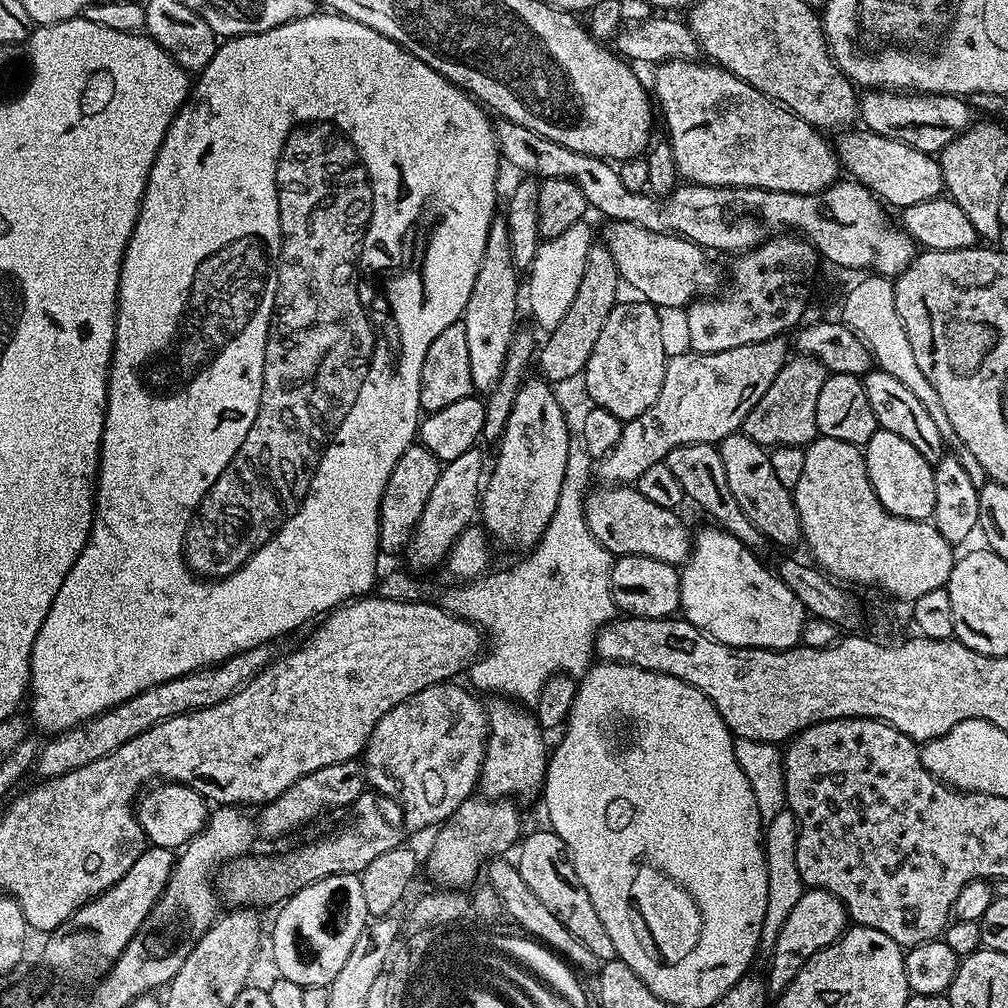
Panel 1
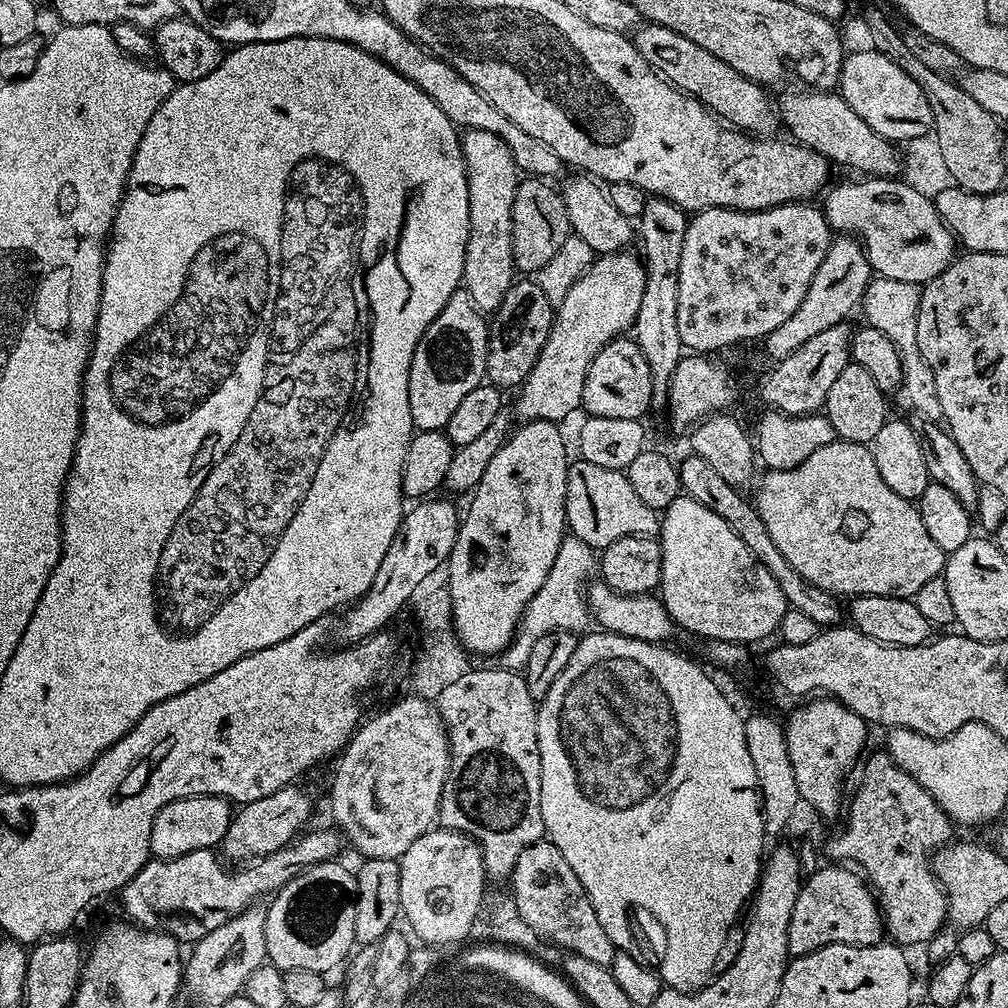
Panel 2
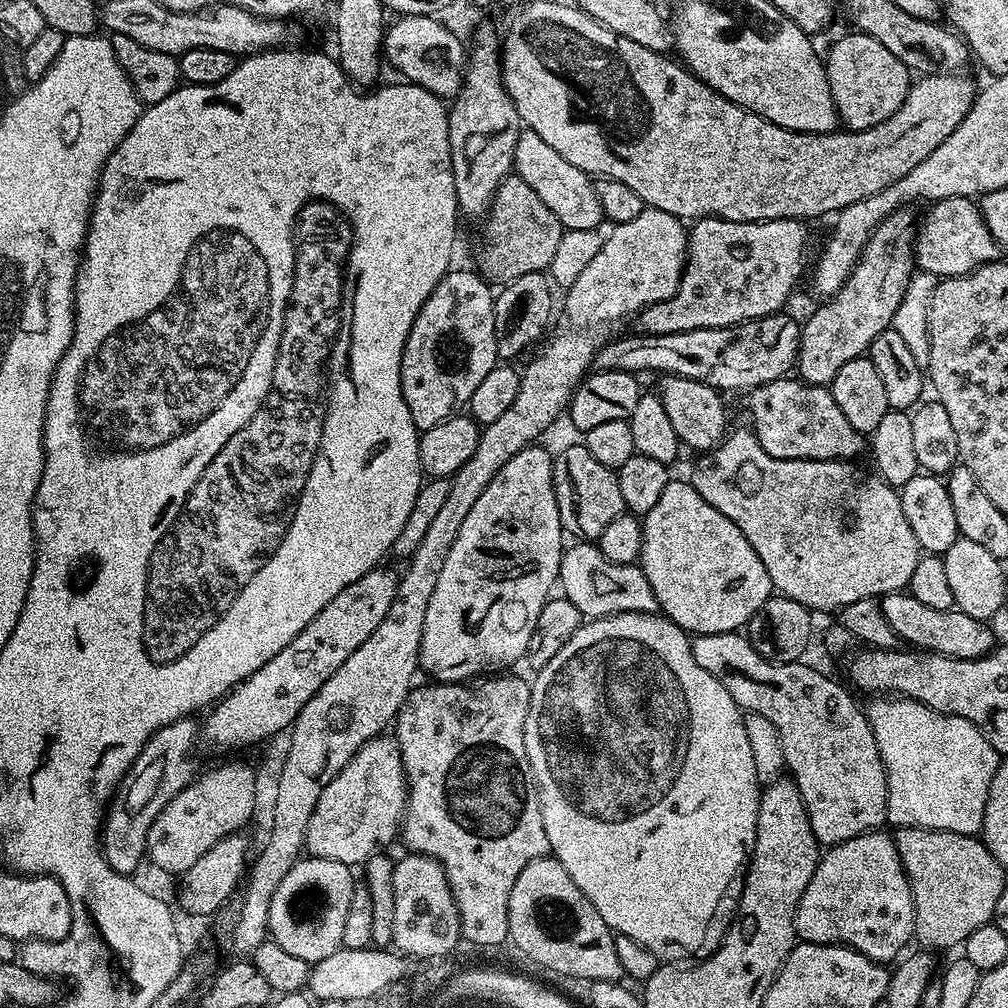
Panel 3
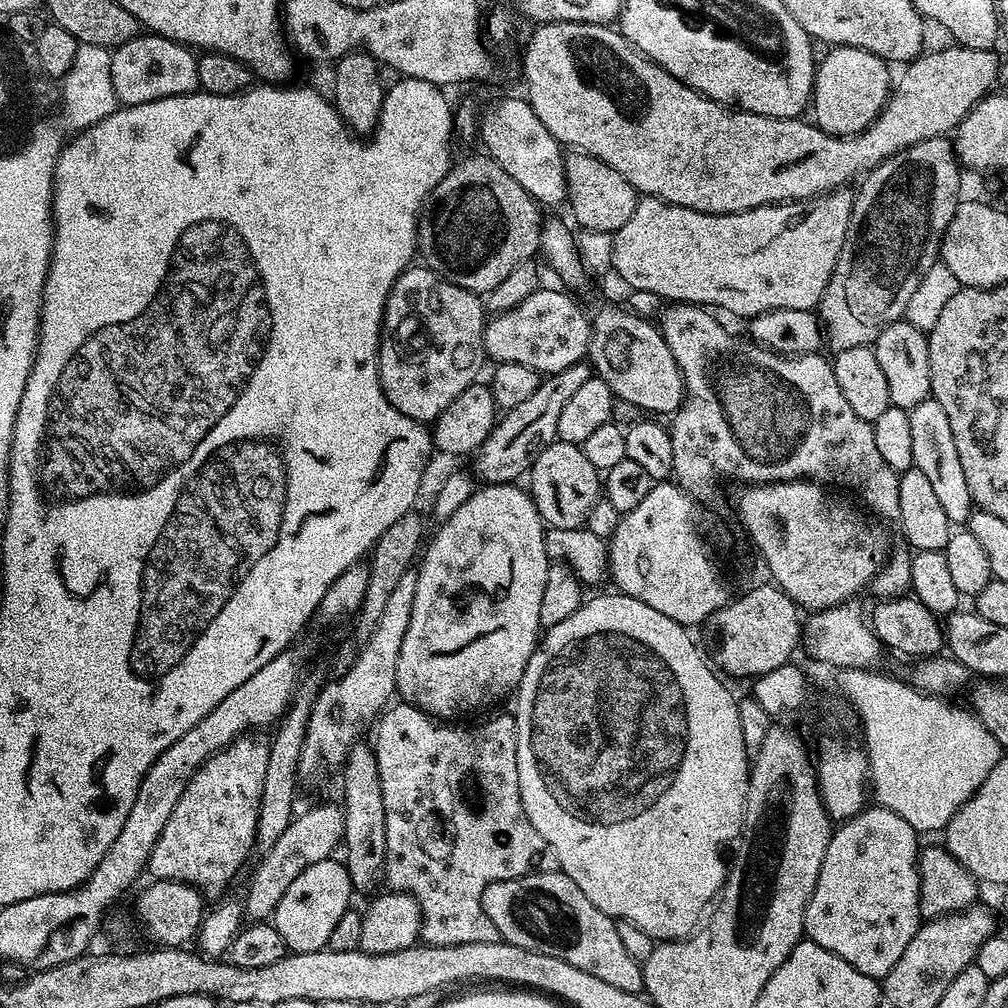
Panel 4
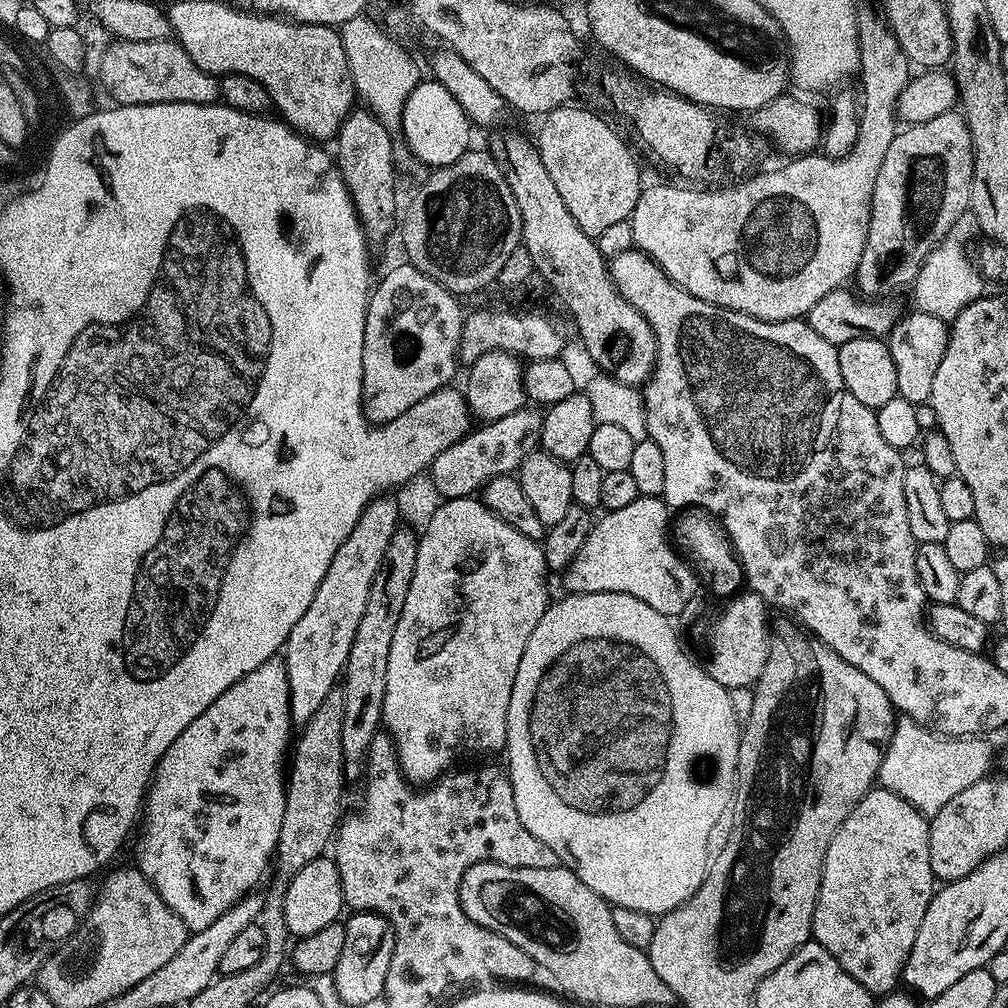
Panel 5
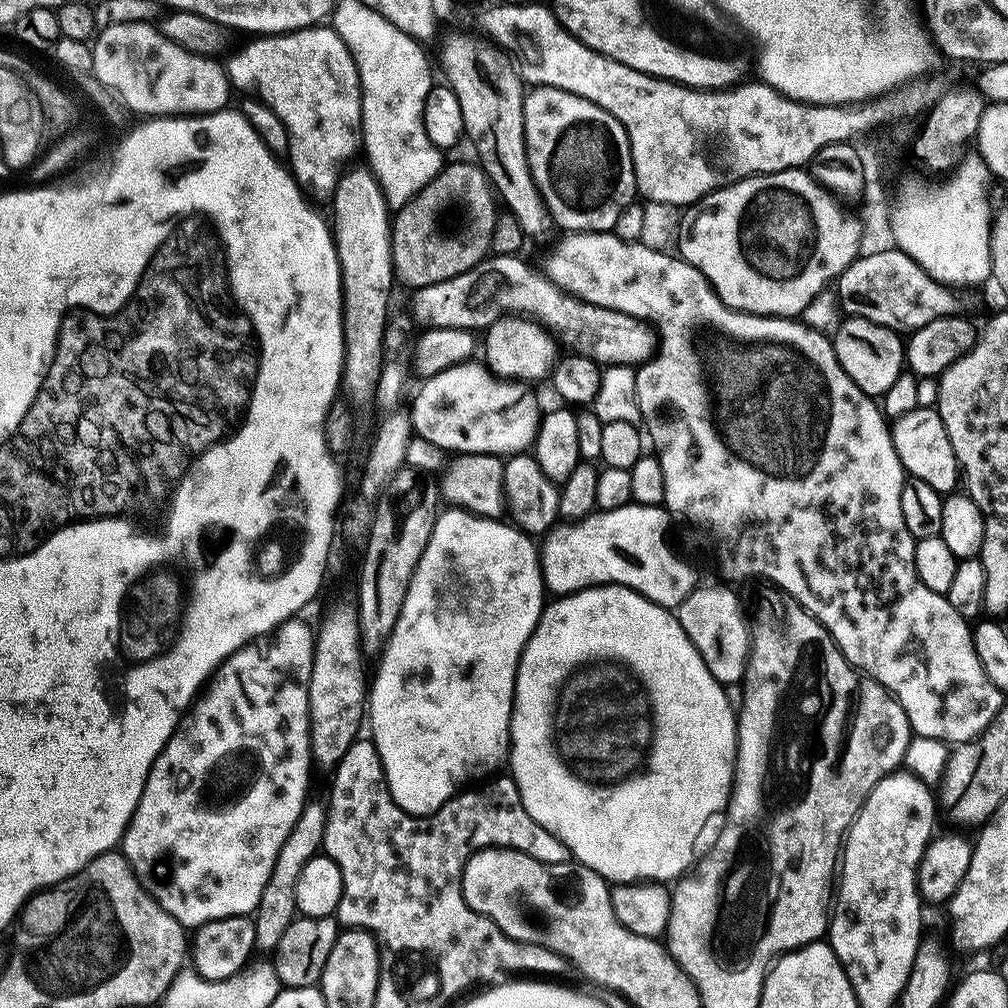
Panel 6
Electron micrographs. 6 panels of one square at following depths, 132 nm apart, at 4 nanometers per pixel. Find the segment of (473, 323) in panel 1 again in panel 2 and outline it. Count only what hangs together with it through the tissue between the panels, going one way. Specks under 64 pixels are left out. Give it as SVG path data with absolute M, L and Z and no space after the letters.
M469 128L463 133L460 149L470 190L470 230L466 238L462 288L470 294L476 308L492 314L518 276L512 245L512 215L514 194L522 176L514 162L514 154L510 154L506 142L502 142L498 134Z

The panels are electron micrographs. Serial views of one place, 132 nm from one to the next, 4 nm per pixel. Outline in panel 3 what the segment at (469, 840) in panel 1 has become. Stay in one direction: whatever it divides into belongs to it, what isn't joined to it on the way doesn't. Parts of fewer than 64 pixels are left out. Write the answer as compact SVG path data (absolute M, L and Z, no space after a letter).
M404 854L401 860L397 859L394 863L394 926L392 927L392 942L391 947L397 953L403 954L405 957L413 958L417 956L420 960L432 960L435 956L448 956L456 948L456 943L461 943L462 937L460 934L460 915L456 909L456 903L452 897L452 891L448 885L448 879L443 868L436 861L431 860L429 856L418 856L415 854Z

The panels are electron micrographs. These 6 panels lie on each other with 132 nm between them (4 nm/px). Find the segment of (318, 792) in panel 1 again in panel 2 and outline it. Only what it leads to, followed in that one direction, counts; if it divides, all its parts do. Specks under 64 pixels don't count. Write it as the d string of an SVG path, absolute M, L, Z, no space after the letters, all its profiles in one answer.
M300 786L283 788L266 798L258 798L258 802L250 802L235 809L222 841L222 849L224 848L225 852L223 855L229 861L252 862L261 856L274 854L279 848L287 848L293 840L297 839L305 827L303 824L308 820L312 800L302 789L296 787Z

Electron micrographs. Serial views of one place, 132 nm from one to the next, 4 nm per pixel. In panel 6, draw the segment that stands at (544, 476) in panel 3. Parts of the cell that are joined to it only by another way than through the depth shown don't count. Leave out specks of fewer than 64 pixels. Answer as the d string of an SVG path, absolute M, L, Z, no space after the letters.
M446 508L446 511L443 509L437 515L426 550L423 551L422 558L419 559L418 566L411 576L406 602L402 602L402 613L399 614L398 622L395 623L394 630L379 657L380 666L376 670L376 678L372 684L370 682L370 693L366 698L366 720L369 725L372 723L370 739L378 750L378 758L382 758L384 781L388 783L388 792L392 795L392 800L400 809L412 816L428 816L431 812L437 812L465 786L491 777L500 770L495 768L504 768L509 759L509 728L512 700L516 697L516 671L520 665L522 650L532 636L532 631L536 629L540 614L544 610L546 589L544 575L540 572L538 548L537 545L532 545L533 537L511 523L504 523L503 519L490 520L457 508Z

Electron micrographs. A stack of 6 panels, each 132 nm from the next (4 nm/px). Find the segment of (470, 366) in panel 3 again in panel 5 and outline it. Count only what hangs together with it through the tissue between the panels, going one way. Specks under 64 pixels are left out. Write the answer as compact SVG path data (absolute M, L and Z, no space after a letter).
M401 262L397 268L392 268L380 280L380 285L371 289L368 297L368 317L364 323L364 341L362 342L362 390L364 391L364 414L373 424L389 424L394 418L398 418L402 414L406 414L406 410L410 410L410 406L414 406L418 402L422 402L422 398L437 395L452 379L456 376L456 364L458 365L458 357L460 355L460 339L462 338L462 330L464 329L465 309L460 309L457 297L449 288L443 288L438 282L434 282L434 278L430 278L426 274L422 274L422 270L418 270L413 264Z

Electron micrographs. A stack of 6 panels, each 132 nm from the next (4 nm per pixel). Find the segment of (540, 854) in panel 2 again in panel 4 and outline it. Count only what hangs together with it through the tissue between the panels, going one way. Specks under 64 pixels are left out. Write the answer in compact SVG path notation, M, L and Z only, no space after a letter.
M537 870L528 876L494 882L482 894L482 910L494 922L501 940L526 950L554 954L554 958L562 958L562 962L570 962L570 966L578 966L578 970L586 970L586 974L618 986L618 990L644 992L641 961L626 954L626 946L618 938L616 920L598 910L565 872Z

